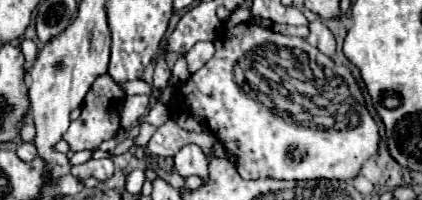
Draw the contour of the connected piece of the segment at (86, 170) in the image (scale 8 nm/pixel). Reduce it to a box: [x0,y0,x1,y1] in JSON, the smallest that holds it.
[70,158,114,182]

